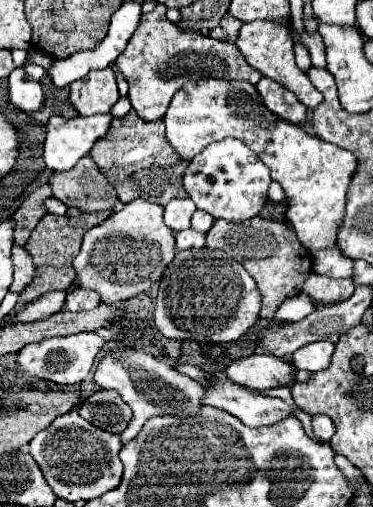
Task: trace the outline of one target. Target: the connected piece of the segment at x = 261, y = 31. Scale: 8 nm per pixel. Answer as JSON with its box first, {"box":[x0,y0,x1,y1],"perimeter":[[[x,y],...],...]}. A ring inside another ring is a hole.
{"box":[236,19,322,109],"perimeter":[[[262,19],[262,21],[242,23],[242,27],[240,27],[240,31],[238,31],[236,47],[240,49],[240,53],[244,55],[244,59],[246,59],[248,65],[252,65],[254,69],[258,69],[264,77],[270,77],[270,79],[274,79],[276,83],[280,83],[282,87],[294,91],[296,97],[298,97],[308,109],[314,109],[314,107],[322,101],[322,95],[312,87],[308,75],[302,73],[302,71],[296,67],[290,21],[286,21],[286,19],[280,19],[280,21],[264,21],[264,19]]]}

